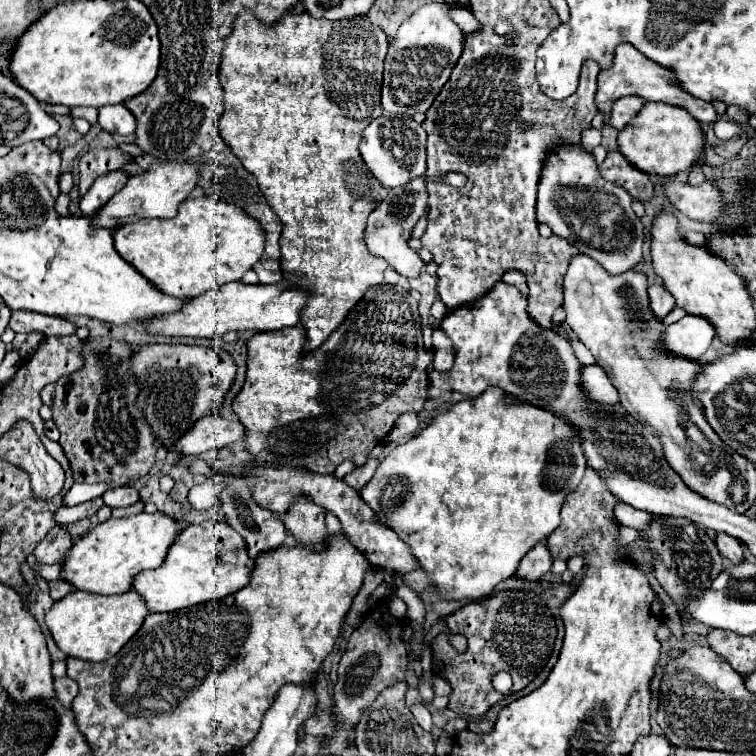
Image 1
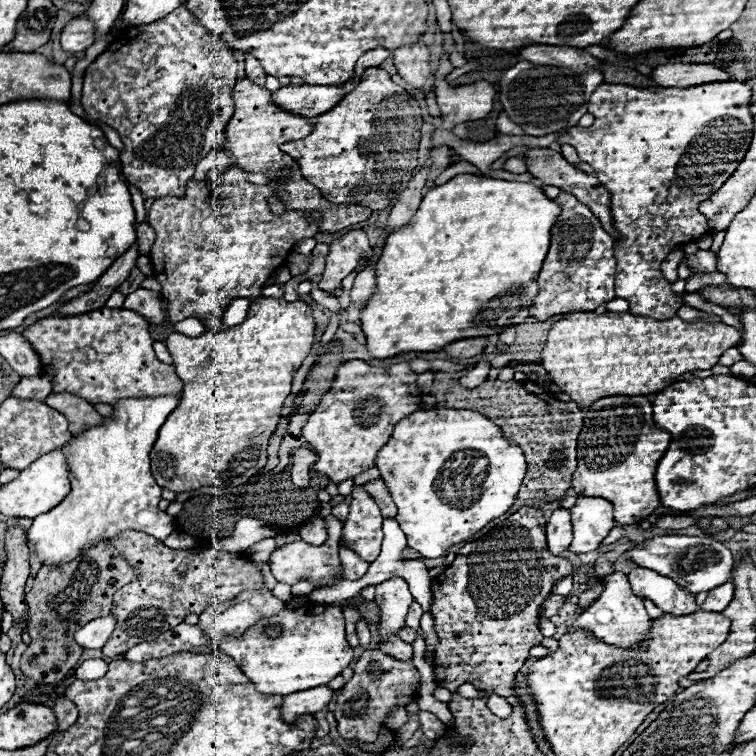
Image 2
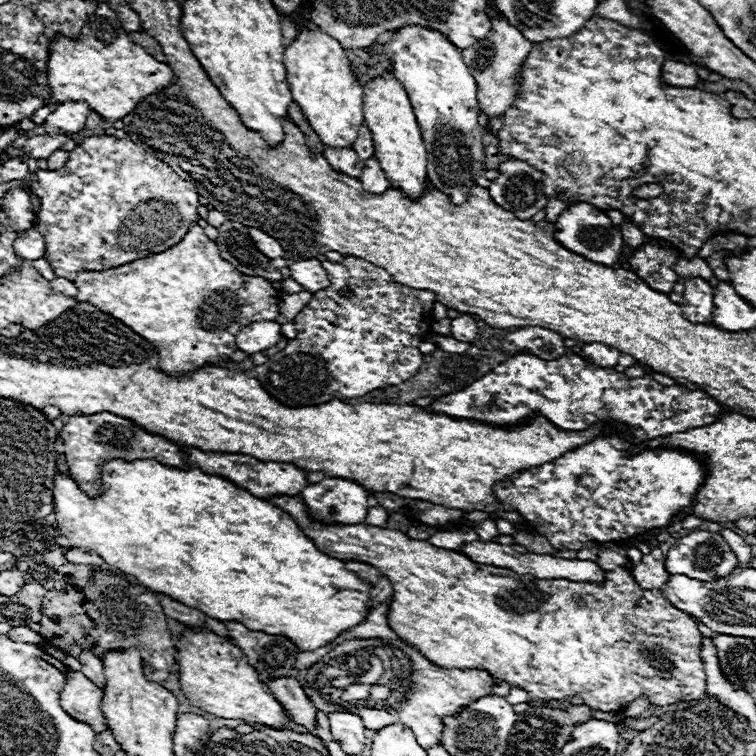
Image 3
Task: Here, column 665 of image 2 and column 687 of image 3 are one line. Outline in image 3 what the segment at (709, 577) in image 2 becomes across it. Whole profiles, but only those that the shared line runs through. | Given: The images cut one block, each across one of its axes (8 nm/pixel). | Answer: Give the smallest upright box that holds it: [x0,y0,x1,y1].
[666,530,738,580]

